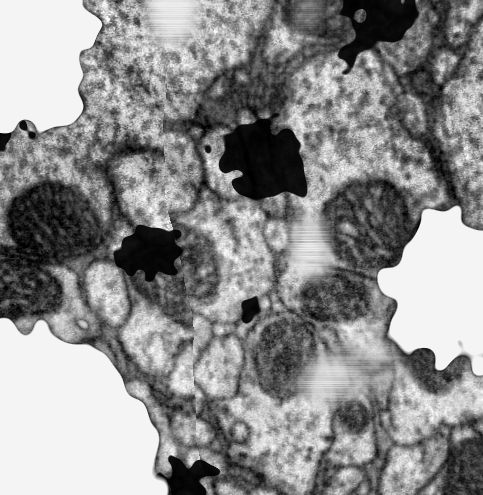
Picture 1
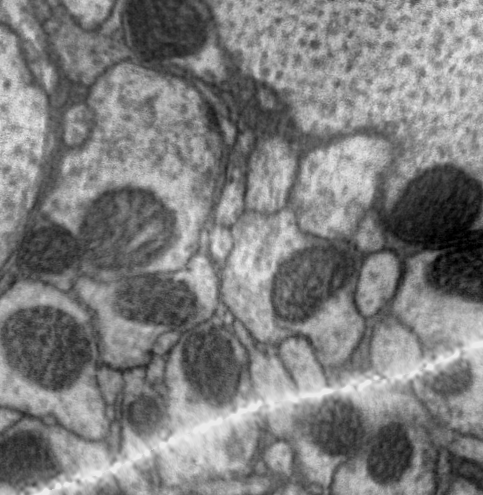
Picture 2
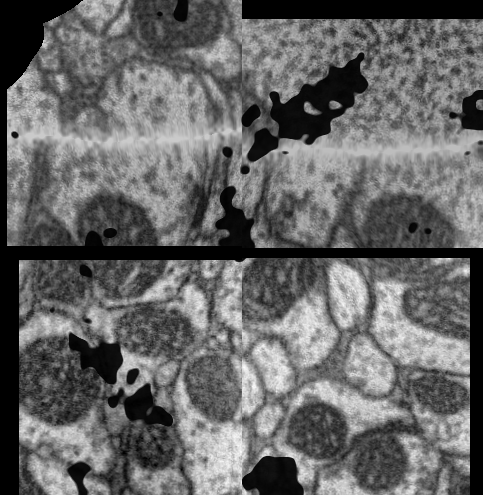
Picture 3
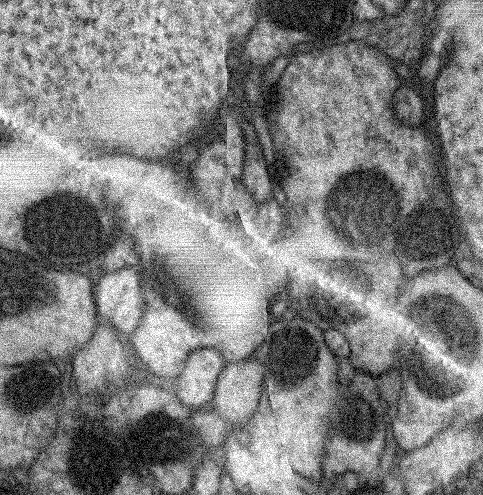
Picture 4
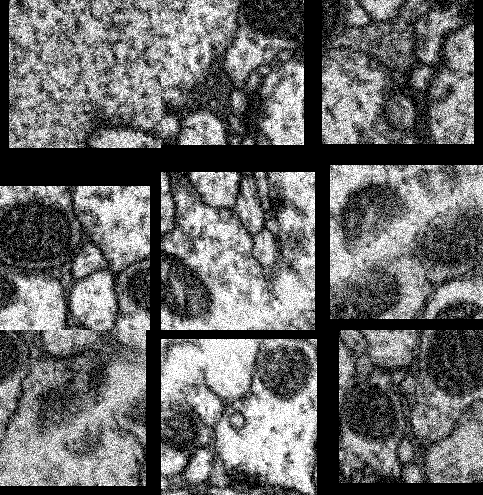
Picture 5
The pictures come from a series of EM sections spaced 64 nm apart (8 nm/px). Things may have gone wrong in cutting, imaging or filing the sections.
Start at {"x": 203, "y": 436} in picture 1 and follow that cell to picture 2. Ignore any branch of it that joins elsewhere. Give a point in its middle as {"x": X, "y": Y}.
{"x": 279, "y": 458}

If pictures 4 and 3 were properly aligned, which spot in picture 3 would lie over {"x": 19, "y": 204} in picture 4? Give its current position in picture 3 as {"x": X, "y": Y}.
{"x": 453, "y": 217}

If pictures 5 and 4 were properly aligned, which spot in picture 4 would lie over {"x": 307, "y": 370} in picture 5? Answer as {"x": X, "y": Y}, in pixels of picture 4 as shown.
{"x": 311, "y": 353}

